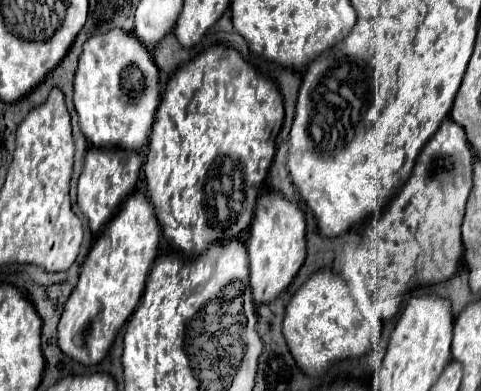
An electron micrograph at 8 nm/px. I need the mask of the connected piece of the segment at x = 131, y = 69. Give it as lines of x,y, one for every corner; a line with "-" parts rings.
111,29
103,35
93,35
85,41
75,73
75,109
79,113
79,127
93,147
119,147
139,151
151,135
155,111
161,101
159,67
155,65
147,47
141,41
121,29

